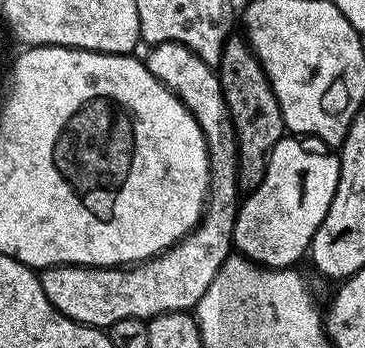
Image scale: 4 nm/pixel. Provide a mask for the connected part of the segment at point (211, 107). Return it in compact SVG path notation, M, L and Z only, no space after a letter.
M166 41L160 45L152 45L146 51L148 53L145 54L145 60L149 71L153 71L153 75L157 75L157 79L161 79L161 83L165 83L165 87L169 87L169 91L173 91L183 100L185 107L189 107L189 111L195 116L205 135L211 160L211 192L199 226L187 237L182 237L173 248L158 253L156 257L140 261L138 265L117 269L102 269L88 265L54 265L52 269L44 269L39 273L39 282L49 303L53 303L53 307L57 307L57 311L61 311L61 315L82 325L92 325L95 329L104 331L110 329L111 325L120 319L147 321L157 315L186 313L194 310L201 295L205 295L205 291L209 291L209 283L213 283L213 275L217 275L217 271L221 271L221 263L225 263L225 259L232 256L235 216L239 214L241 204L239 144L235 134L235 124L219 82L218 72L212 66L206 65L193 50L181 43Z

